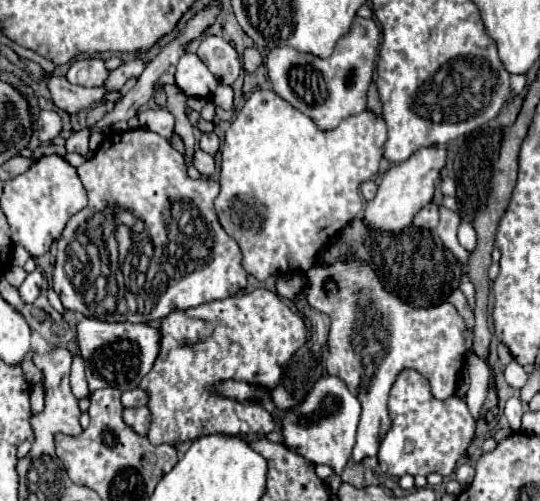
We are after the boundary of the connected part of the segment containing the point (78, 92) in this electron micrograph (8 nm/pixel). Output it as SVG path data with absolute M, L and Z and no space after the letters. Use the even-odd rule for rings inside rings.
M48 77L48 89L50 89L54 105L70 115L74 115L86 107L92 107L100 101L118 103L118 99L122 97L120 91L106 91L104 87L88 89L88 87L72 85L72 83L68 83L66 77Z

